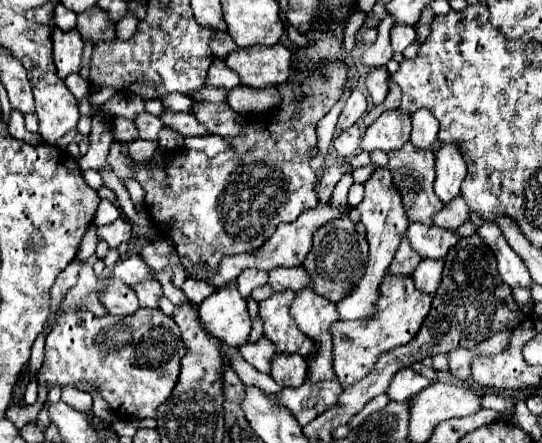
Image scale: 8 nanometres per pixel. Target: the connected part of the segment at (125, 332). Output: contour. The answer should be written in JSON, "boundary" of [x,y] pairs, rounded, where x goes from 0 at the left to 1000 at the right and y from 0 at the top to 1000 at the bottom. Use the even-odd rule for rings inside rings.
{"boundary":[[[256,693],[245,711],[223,711],[223,716],[208,716],[208,711],[179,716],[164,702],[127,698],[116,707],[116,716],[105,725],[98,743],[101,747],[94,747],[94,756],[87,756],[87,770],[83,770],[83,810],[79,810],[83,833],[76,824],[68,847],[72,865],[83,860],[90,874],[94,869],[138,874],[138,865],[146,860],[175,865],[175,874],[197,901],[197,910],[205,914],[212,932],[245,937],[253,946],[286,941],[290,919],[315,892],[327,865],[330,815],[341,797],[341,783],[330,756],[330,738],[297,698]]]}

